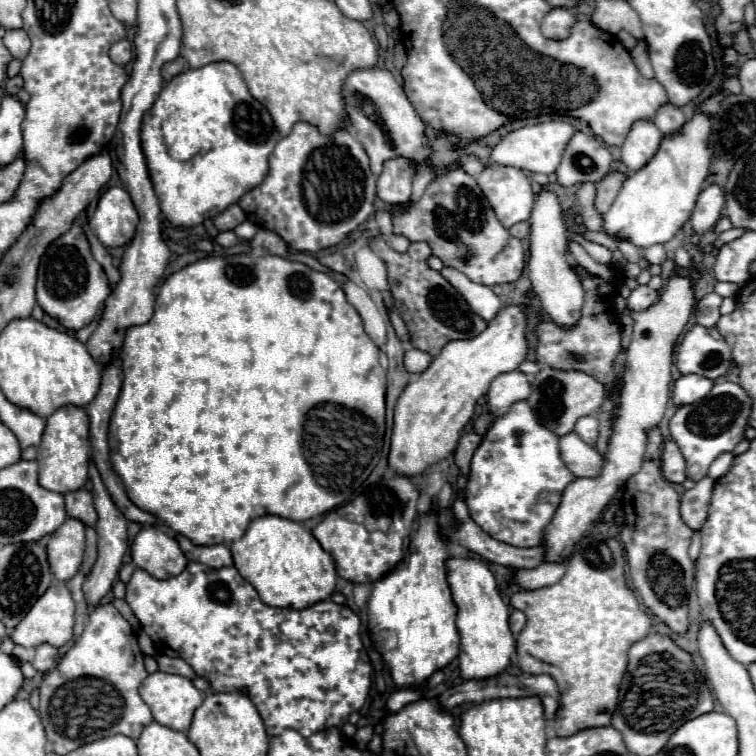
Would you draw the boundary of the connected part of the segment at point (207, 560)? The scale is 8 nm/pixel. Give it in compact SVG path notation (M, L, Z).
M177 536L181 550L185 552L185 556L191 562L201 562L209 568L223 568L223 566L231 566L233 558L229 552L229 546L225 544L215 544L215 546L195 546L189 538L185 536Z

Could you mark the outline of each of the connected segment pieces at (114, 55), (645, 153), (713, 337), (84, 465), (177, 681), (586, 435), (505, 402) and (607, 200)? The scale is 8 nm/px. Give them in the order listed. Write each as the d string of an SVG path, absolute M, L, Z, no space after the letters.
M119 40L111 46L109 50L109 56L115 64L119 66L127 66L131 60L133 60L133 44L129 40Z
M635 122L625 144L621 146L621 162L633 172L641 170L655 156L655 150L659 148L661 140L663 134L653 122Z
M695 324L677 348L675 366L681 374L699 374L717 380L731 366L731 348L717 328Z
M69 404L55 410L47 418L43 440L37 446L37 462L39 462L39 484L43 488L65 494L85 486L89 468L89 416L85 408Z
M159 670L143 680L139 694L159 724L181 732L189 730L193 712L201 706L205 696L189 678Z
M583 416L579 418L579 422L575 424L575 432L581 436L583 442L587 444L595 444L597 436L599 436L599 422L595 416Z
M521 370L499 374L487 392L487 404L493 416L503 416L511 404L519 400L527 400L527 394L531 394L531 384L527 380L527 374Z
M611 172L611 174L607 174L607 176L597 184L595 208L599 210L599 214L605 214L605 212L611 208L611 204L613 204L613 200L615 200L617 192L621 190L621 184L625 182L625 178L627 178L625 174Z

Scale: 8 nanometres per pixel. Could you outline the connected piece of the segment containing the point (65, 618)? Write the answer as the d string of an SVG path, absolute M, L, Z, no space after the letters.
M53 584L47 588L43 598L39 598L39 602L35 602L35 606L21 620L21 624L11 632L11 640L25 648L35 648L45 642L59 648L71 640L73 622L75 622L75 602L71 598L71 592L67 590L65 584Z

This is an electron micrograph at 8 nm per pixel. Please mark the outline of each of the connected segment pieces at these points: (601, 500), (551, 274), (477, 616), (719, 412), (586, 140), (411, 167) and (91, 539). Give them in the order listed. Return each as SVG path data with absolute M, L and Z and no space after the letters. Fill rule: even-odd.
M673 276L667 286L667 292L661 296L661 300L655 306L651 306L645 312L631 312L635 320L633 340L627 350L623 388L613 420L613 432L609 436L607 452L603 458L603 468L599 476L577 478L563 490L563 498L557 508L557 514L545 530L543 544L547 546L549 562L563 562L571 554L575 542L579 542L581 536L591 528L593 520L597 520L597 516L617 494L617 490L623 488L625 482L641 470L649 430L659 426L659 422L663 420L665 406L671 394L673 348L689 316L693 314L693 308L695 308L695 294L689 280Z
M541 190L537 194L535 208L533 208L529 222L531 222L531 234L529 234L531 256L527 262L527 270L529 270L529 278L533 282L533 288L541 300L541 306L543 306L541 310L543 310L543 314L549 316L551 322L555 322L563 328L571 328L581 318L585 294L583 294L583 286L581 286L575 270L565 260L567 228L565 228L563 218L561 218L559 200L553 192Z
M449 558L447 582L451 586L453 602L457 606L457 632L461 636L459 670L463 680L483 680L501 674L515 654L515 640L509 630L509 608L503 602L495 576L483 560Z
M729 380L717 382L707 398L709 400L681 406L669 424L671 438L679 446L681 454L687 462L687 478L691 478L693 482L699 482L701 478L707 476L711 462L719 454L733 452L733 448L743 440L747 420L751 414L751 398L735 382L729 382ZM707 414L709 414L709 428L707 428Z
M575 132L563 150L561 164L555 170L557 184L573 186L583 182L599 182L609 172L611 160L611 152L605 144L593 136Z
M393 158L383 164L377 180L377 196L389 204L403 204L411 198L411 182L419 168L431 168L431 162L415 164L407 158Z
M89 526L87 528L87 550L85 550L85 560L83 560L83 566L81 566L81 572L87 574L91 570L91 566L95 564L95 558L97 558L97 534L95 534L95 528Z

